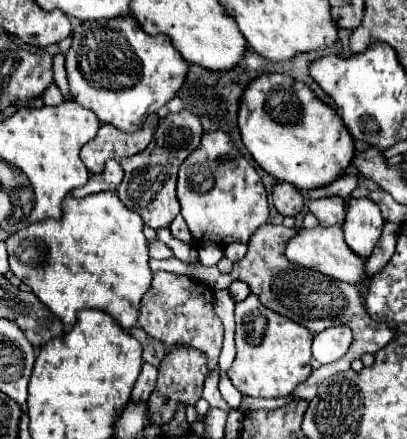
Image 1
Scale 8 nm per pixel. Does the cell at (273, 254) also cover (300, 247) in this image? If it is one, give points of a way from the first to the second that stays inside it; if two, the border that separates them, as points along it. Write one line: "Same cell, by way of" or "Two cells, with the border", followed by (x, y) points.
Two cells, with the border (298, 229), (284, 244), (284, 258), (287, 258), (288, 262), (357, 286)

